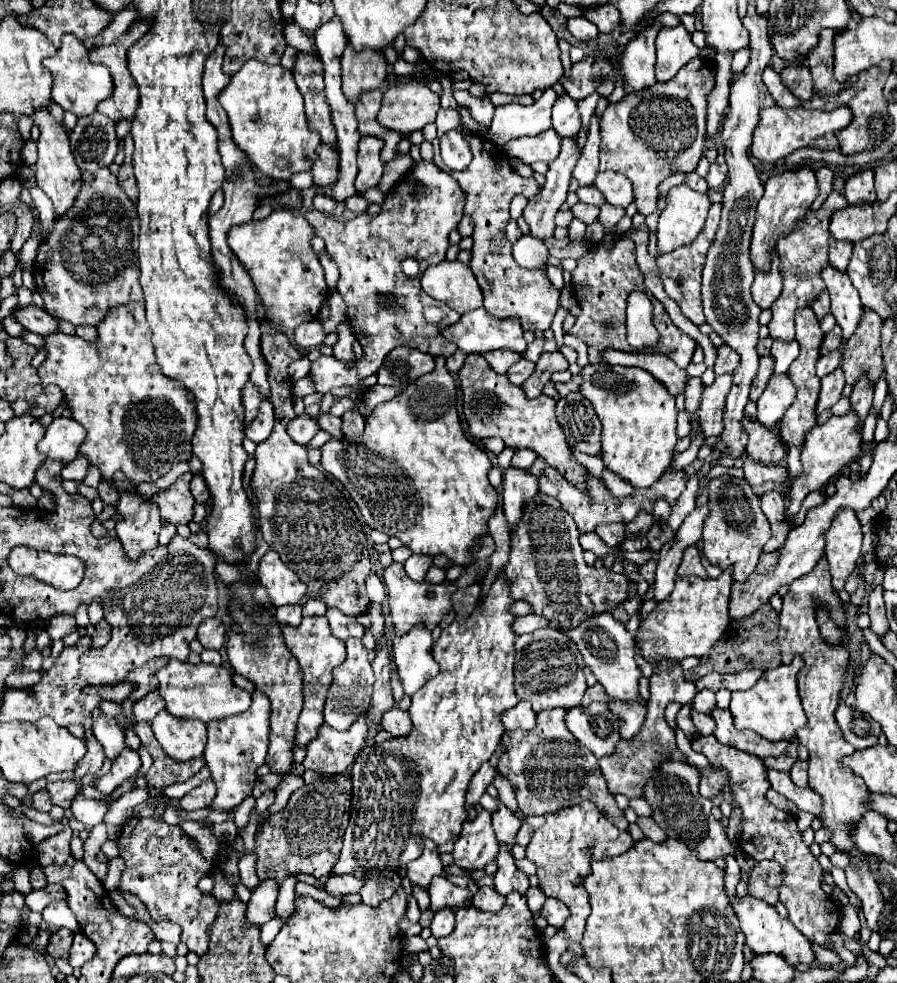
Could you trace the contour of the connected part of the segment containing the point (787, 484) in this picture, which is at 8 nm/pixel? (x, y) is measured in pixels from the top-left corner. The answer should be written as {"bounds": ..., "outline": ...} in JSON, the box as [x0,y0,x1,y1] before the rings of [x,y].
{"bounds":[754,410,862,518],"outline":[[[852,410],[842,418],[832,416],[832,418],[828,418],[828,422],[824,422],[822,426],[814,426],[806,434],[806,442],[804,442],[804,450],[802,450],[802,466],[804,466],[802,476],[790,478],[790,474],[788,474],[784,482],[766,482],[766,484],[754,488],[754,496],[762,498],[770,490],[778,490],[778,492],[782,492],[782,496],[786,496],[786,492],[788,492],[790,506],[786,508],[786,518],[796,516],[800,506],[802,506],[802,500],[810,492],[820,490],[822,486],[826,486],[826,482],[836,472],[840,472],[844,466],[848,466],[850,462],[854,462],[860,456],[860,446],[862,446],[862,430],[858,430],[856,416],[852,416]]]}

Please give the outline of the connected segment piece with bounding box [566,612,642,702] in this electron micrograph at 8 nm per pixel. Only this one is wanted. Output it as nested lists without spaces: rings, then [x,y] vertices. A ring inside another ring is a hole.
[[[604,612],[604,616],[590,616],[588,620],[584,620],[584,624],[580,624],[580,628],[572,628],[566,632],[576,642],[578,650],[584,656],[586,666],[590,666],[596,680],[604,686],[610,698],[620,700],[620,702],[638,700],[638,694],[640,694],[638,680],[642,678],[642,672],[634,660],[636,656],[634,636],[624,628],[624,624],[616,622],[610,612]]]

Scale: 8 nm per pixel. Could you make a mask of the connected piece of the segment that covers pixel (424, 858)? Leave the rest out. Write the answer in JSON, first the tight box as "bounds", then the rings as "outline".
{"bounds":[408,850,468,888],"outline":[[[424,850],[420,858],[412,860],[408,866],[408,880],[420,888],[428,888],[432,878],[434,876],[444,876],[448,878],[452,884],[456,886],[462,886],[466,888],[468,886],[468,878],[462,878],[462,876],[452,876],[444,870],[444,864],[440,862],[440,854],[434,852],[434,850]]]}

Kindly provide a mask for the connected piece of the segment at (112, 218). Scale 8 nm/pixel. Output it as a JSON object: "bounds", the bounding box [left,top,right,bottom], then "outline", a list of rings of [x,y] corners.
{"bounds":[34,168,144,326],"outline":[[[102,168],[96,174],[84,172],[82,180],[84,184],[80,196],[76,198],[76,204],[72,206],[72,212],[56,220],[50,236],[38,248],[34,278],[36,278],[36,290],[44,300],[46,312],[74,326],[80,324],[98,326],[106,318],[110,308],[144,300],[144,292],[138,280],[140,270],[136,260],[138,220],[136,220],[136,206],[132,204],[132,200],[128,200],[126,192],[120,188],[116,176],[112,176],[108,168]]]}

